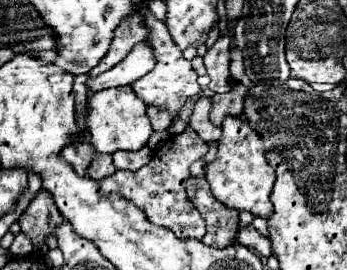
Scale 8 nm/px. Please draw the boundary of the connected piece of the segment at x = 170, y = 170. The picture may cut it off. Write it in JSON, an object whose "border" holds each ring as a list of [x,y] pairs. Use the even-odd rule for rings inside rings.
{"border":[[[187,129],[181,135],[169,137],[153,155],[151,163],[139,171],[117,171],[109,179],[101,181],[101,193],[119,193],[125,199],[133,201],[153,225],[171,229],[179,239],[203,239],[205,223],[195,207],[189,203],[185,193],[185,183],[189,179],[189,167],[197,159],[203,159],[207,153],[205,141],[193,131]],[[151,179],[151,183],[149,183]]]}

